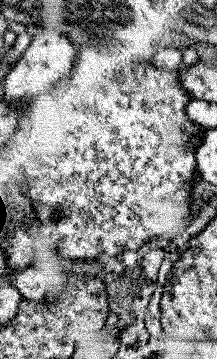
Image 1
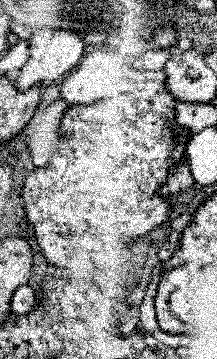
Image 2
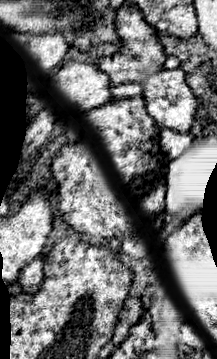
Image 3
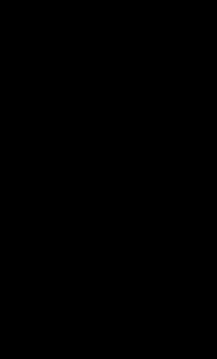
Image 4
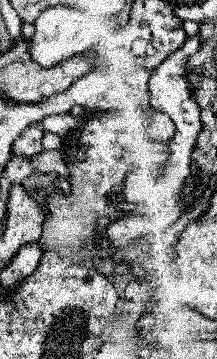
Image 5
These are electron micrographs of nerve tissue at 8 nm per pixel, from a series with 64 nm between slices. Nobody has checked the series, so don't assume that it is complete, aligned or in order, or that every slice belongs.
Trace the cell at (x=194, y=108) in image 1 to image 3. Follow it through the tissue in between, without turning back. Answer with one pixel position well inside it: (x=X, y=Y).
(x=174, y=143)

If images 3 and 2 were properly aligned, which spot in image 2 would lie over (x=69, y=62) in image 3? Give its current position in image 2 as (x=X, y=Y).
(x=95, y=53)

